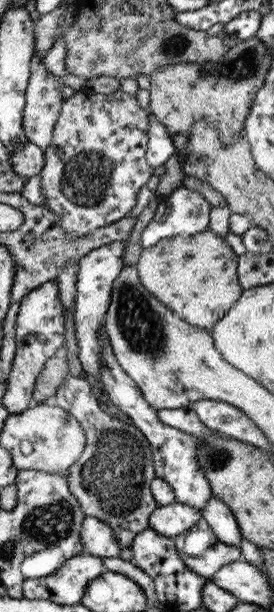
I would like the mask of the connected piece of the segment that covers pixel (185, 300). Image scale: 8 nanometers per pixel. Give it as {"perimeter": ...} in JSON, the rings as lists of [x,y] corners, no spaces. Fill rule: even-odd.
{"perimeter":[[[212,229],[188,237],[176,235],[176,237],[160,239],[151,248],[143,248],[136,269],[138,269],[140,283],[154,297],[168,309],[176,312],[184,321],[204,328],[206,331],[212,331],[214,324],[239,301],[244,290],[238,281],[238,255],[226,243],[225,237],[216,235]]]}

